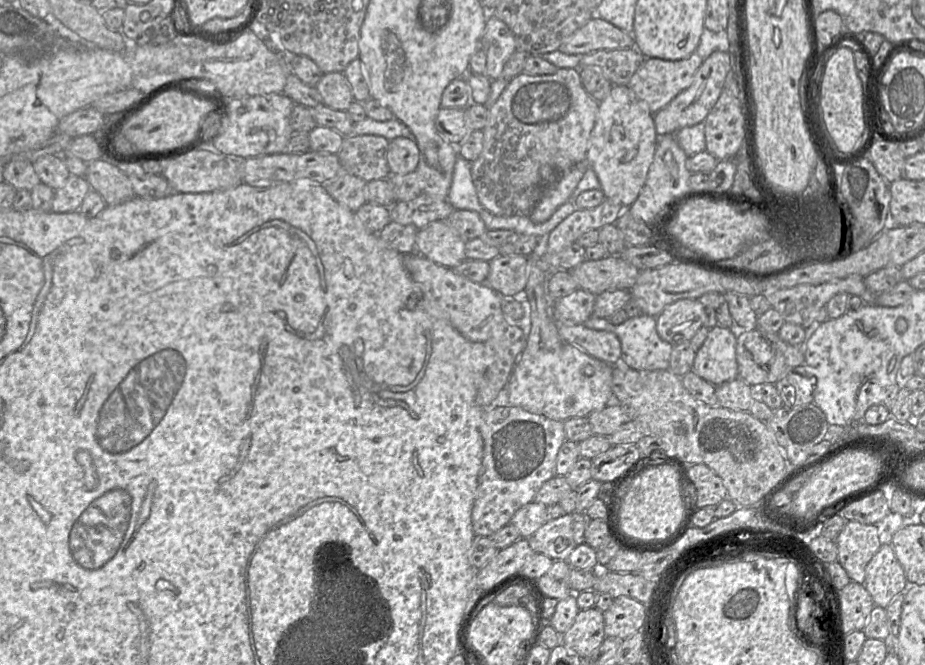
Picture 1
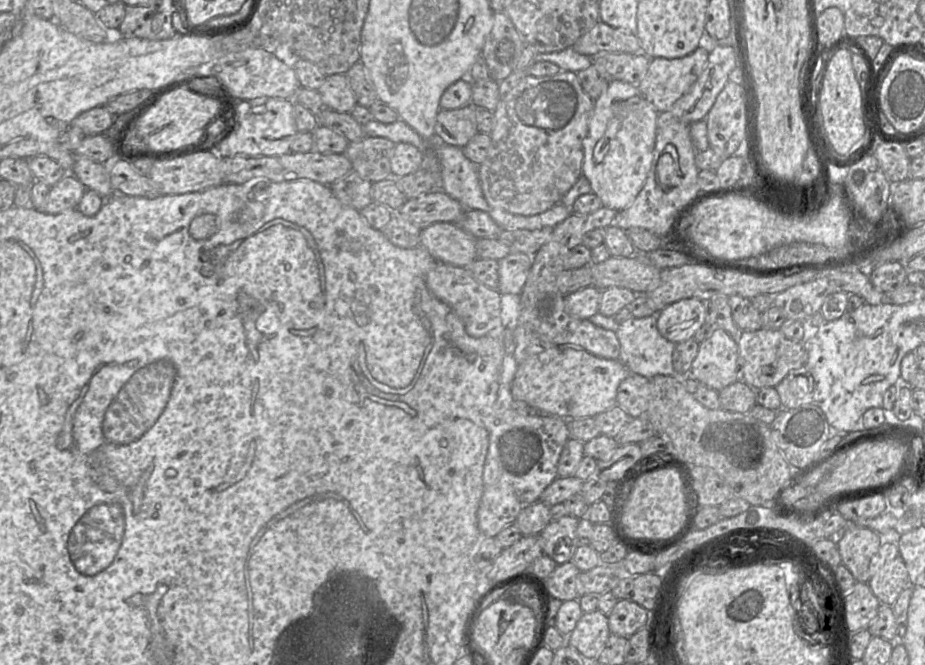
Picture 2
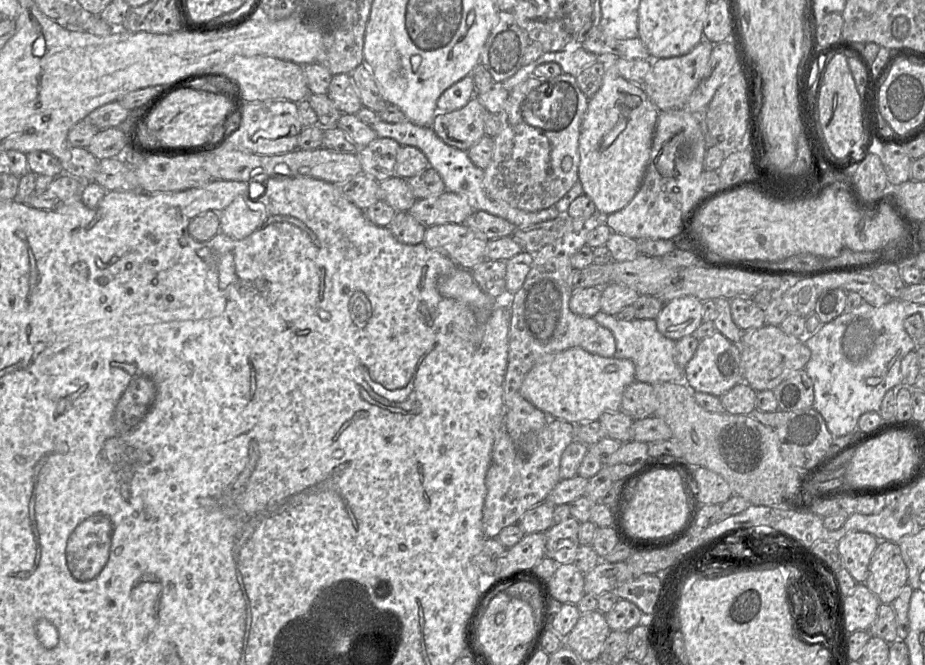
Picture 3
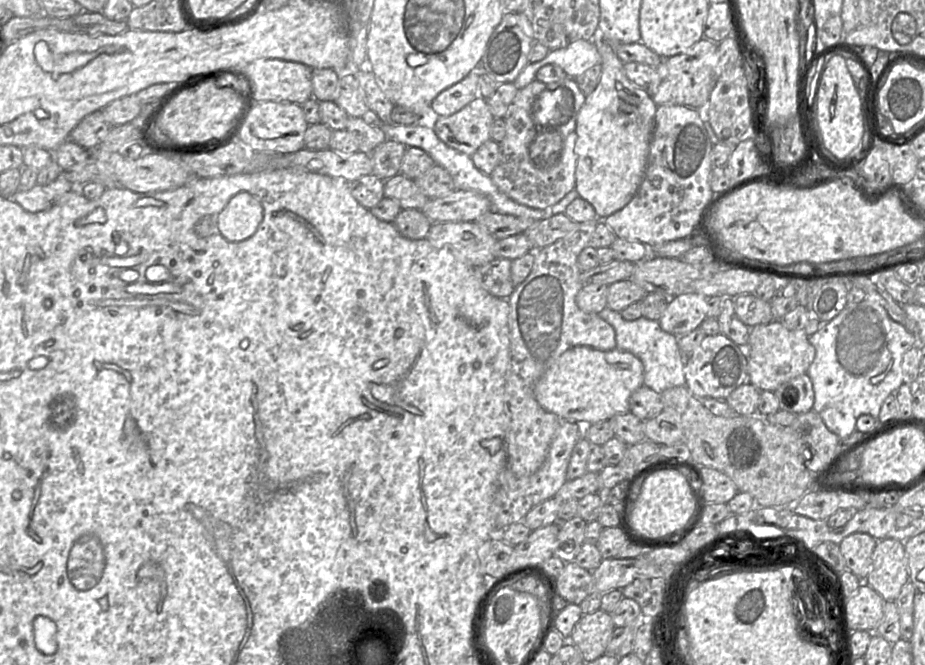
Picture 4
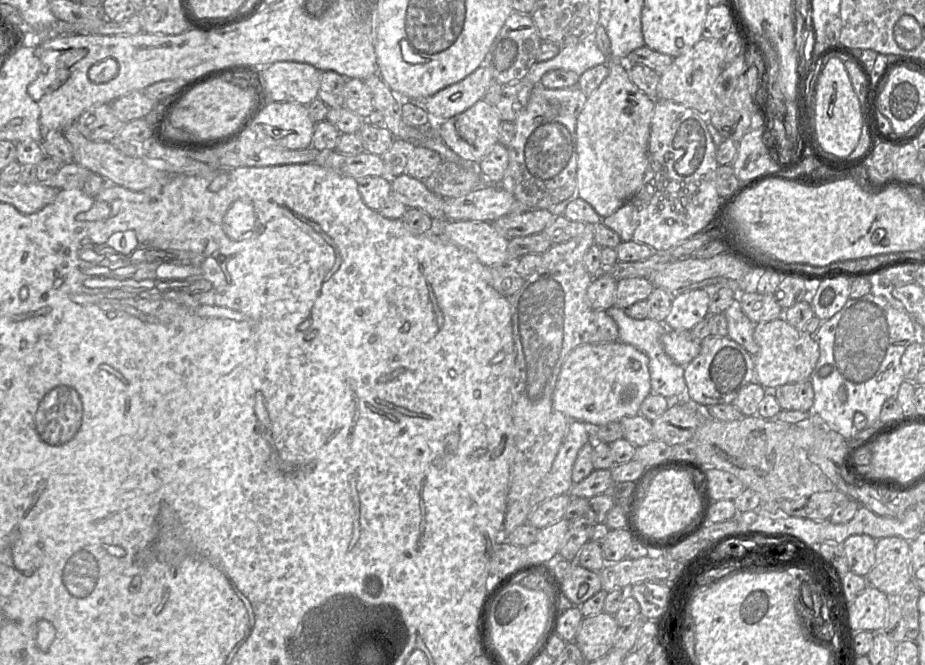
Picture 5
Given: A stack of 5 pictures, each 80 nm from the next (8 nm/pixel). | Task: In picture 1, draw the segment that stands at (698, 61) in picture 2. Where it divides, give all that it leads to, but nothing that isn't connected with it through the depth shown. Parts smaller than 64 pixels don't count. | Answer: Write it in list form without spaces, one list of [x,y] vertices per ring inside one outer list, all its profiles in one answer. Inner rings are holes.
[[[696,52],[676,61],[646,58],[627,86],[655,114],[691,85],[703,61]]]

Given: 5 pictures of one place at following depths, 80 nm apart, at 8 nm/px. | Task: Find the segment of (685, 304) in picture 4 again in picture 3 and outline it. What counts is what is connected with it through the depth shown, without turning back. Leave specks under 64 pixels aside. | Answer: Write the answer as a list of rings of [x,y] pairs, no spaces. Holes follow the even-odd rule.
[[[683,296],[666,302],[656,322],[659,332],[674,341],[692,335],[703,322],[703,301]]]

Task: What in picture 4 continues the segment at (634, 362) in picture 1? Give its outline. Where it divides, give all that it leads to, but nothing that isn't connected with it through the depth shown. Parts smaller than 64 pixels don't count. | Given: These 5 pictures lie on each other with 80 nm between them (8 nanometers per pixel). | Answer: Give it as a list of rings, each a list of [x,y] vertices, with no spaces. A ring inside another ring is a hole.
[[[605,307],[599,316],[608,322],[615,330],[616,348],[635,355],[644,365],[644,385],[657,393],[666,389],[685,386],[684,374],[685,358],[678,347],[678,337],[664,331],[659,321],[645,317],[628,321],[620,312]]]

